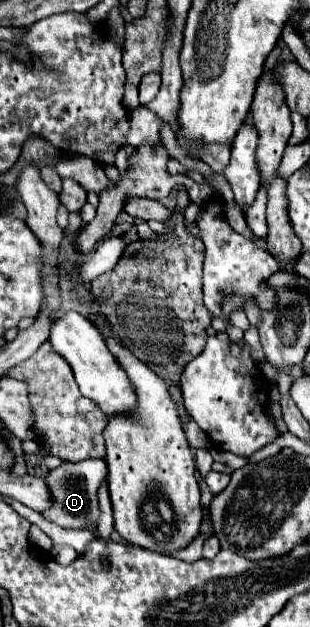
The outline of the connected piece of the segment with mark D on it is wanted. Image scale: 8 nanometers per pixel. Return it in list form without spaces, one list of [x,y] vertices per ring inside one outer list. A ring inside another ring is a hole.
[[[84,459],[78,463],[64,463],[44,477],[52,505],[42,511],[42,515],[50,521],[60,525],[62,529],[94,529],[100,521],[100,503],[98,503],[98,489],[106,481],[108,467],[104,459]]]

